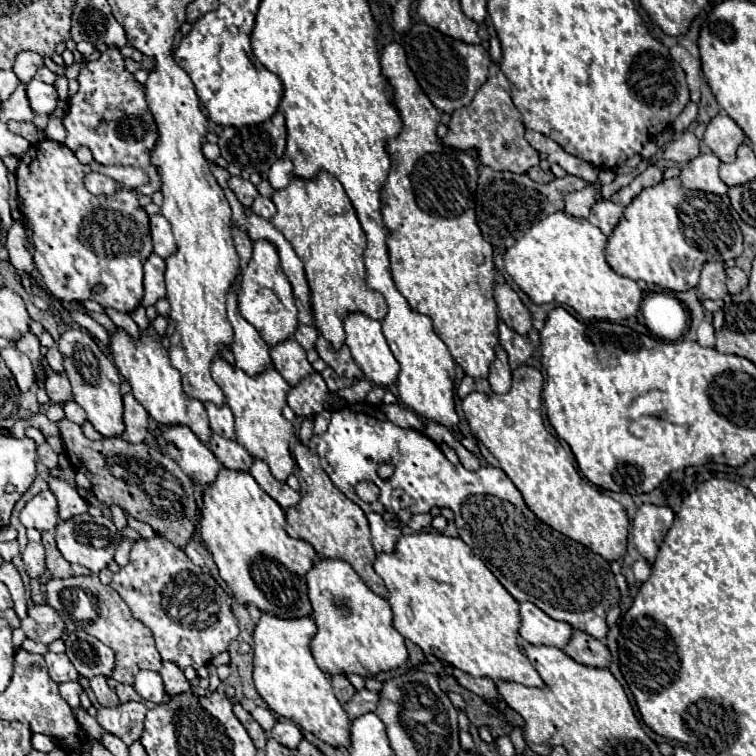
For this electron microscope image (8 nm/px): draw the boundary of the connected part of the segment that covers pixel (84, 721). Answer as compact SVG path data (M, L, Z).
M80 705L78 707L78 723L82 725L82 729L88 733L90 739L100 739L102 735L102 727L94 721L94 717L90 717L90 713Z

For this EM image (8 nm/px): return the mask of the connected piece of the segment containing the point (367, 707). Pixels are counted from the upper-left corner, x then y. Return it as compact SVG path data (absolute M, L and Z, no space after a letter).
M364 689L364 691L358 691L354 697L352 697L352 701L348 701L346 705L344 705L344 709L346 709L346 713L352 717L352 719L356 719L356 717L360 717L360 715L364 715L364 713L374 713L376 711L376 701L380 701L380 693L378 691L368 691L368 689Z

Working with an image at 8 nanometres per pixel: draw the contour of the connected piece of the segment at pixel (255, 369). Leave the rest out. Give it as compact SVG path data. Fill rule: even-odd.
M238 283L228 293L228 321L234 329L234 343L232 353L236 357L236 367L240 367L250 377L256 373L264 373L264 369L272 367L270 361L270 347L258 335L258 331L240 315L238 311Z

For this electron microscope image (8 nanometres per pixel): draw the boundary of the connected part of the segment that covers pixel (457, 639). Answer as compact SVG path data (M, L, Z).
M432 531L432 533L412 533L412 535L402 535L396 543L396 551L386 555L386 553L380 553L374 561L374 569L376 573L384 579L388 591L390 591L390 607L394 611L394 627L396 631L404 637L404 639L410 639L412 643L416 643L424 653L430 653L434 657L438 657L440 661L444 663L450 663L452 667L456 669L462 669L466 673L470 673L472 677L490 677L492 681L514 681L514 683L520 683L520 685L526 685L526 687L546 687L546 683L542 681L542 677L538 675L538 671L534 669L534 665L528 661L526 655L522 655L520 647L522 647L522 641L520 641L520 605L518 601L500 585L500 581L496 581L494 573L472 553L472 549L468 549L468 545L460 539L460 537L446 537L438 531Z

